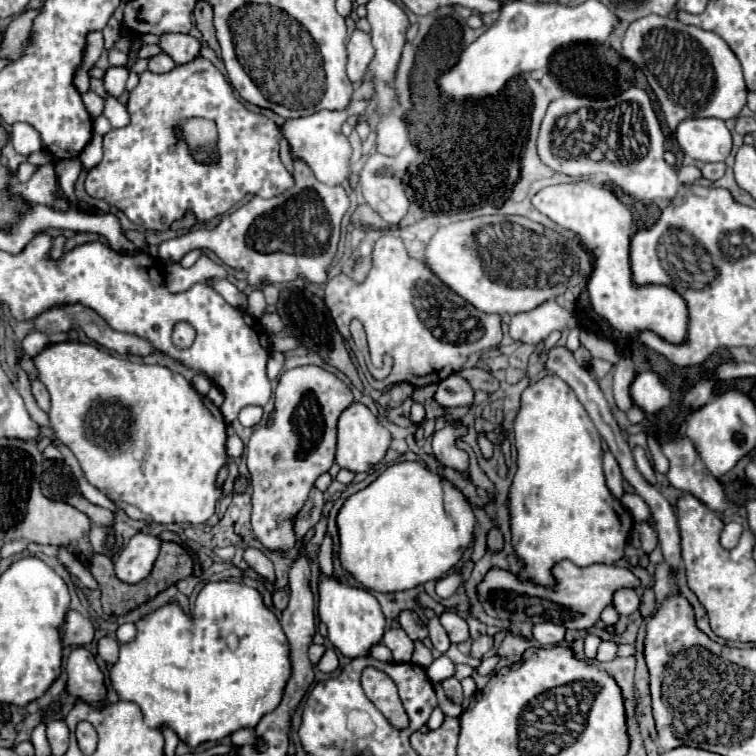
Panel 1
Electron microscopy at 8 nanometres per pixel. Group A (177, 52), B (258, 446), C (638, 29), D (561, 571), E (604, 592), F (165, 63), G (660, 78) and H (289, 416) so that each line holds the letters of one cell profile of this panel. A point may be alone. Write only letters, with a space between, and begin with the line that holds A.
A
B H
C G
D E
F

